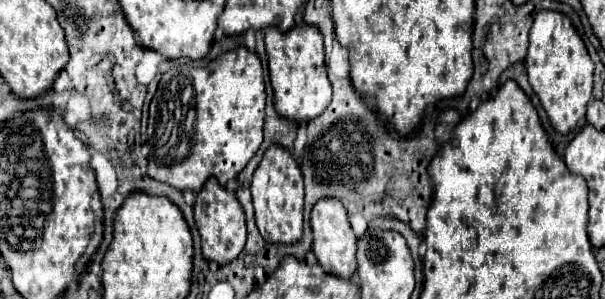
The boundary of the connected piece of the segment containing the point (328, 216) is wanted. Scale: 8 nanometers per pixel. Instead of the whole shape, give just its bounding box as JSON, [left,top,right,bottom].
[310,199,358,279]

